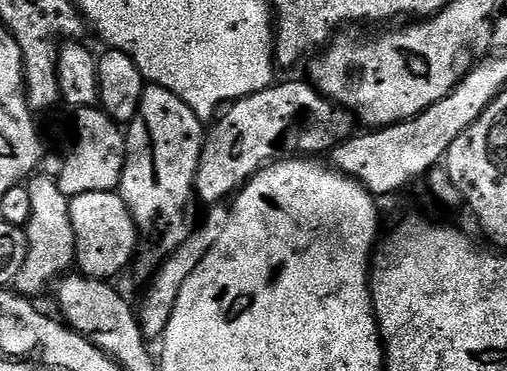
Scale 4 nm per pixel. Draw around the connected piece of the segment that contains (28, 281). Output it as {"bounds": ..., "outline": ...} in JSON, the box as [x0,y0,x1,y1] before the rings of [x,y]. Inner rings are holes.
{"bounds":[16,174,76,294],"outline":[[[41,174],[35,175],[28,184],[34,209],[32,210],[32,218],[25,227],[26,241],[30,243],[30,249],[26,255],[26,264],[20,270],[20,274],[16,281],[17,291],[22,294],[34,294],[30,292],[40,291],[46,284],[46,275],[49,274],[50,268],[54,271],[54,274],[62,274],[69,269],[66,267],[68,267],[69,264],[71,267],[76,260],[72,218],[68,214],[63,215],[62,228],[57,228],[57,226],[54,225],[58,220],[58,216],[54,211],[58,208],[58,200],[61,201],[63,199],[58,181],[53,175],[40,175]],[[46,212],[50,213],[46,216]],[[46,220],[50,225],[46,225]]]}

